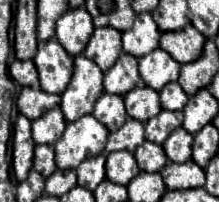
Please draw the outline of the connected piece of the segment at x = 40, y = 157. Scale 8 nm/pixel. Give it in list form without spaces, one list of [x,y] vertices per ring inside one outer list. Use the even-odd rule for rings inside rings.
[[[36,146],[34,148],[34,170],[48,178],[56,170],[54,148],[52,146]]]

